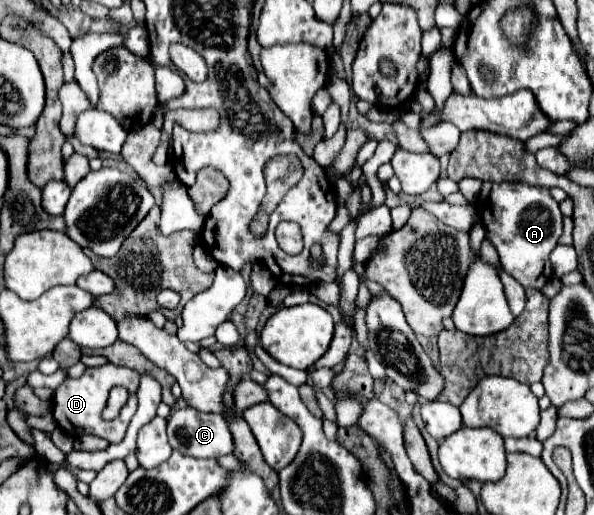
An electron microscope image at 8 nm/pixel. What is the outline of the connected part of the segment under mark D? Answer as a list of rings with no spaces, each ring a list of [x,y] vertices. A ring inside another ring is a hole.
[[[101,365],[101,367],[87,367],[85,373],[79,379],[71,379],[67,377],[53,395],[53,417],[57,419],[57,423],[65,423],[71,429],[75,429],[79,435],[87,433],[87,435],[97,435],[107,439],[109,443],[119,443],[125,437],[127,425],[131,421],[131,417],[137,411],[137,389],[139,389],[139,373],[129,369],[129,367],[121,367],[121,365]],[[111,387],[127,387],[129,391],[129,399],[127,405],[121,409],[119,417],[111,419],[111,421],[103,421],[103,409],[107,407],[107,397],[109,397],[109,389]]]

